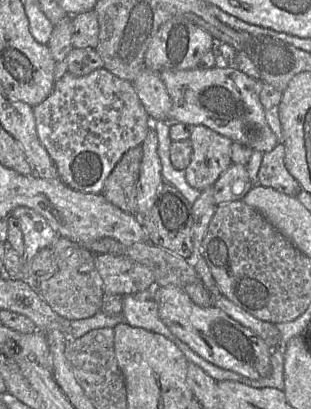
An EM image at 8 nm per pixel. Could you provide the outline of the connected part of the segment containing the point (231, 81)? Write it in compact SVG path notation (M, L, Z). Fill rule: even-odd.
M234 66L163 70L159 75L172 100L170 122L203 125L233 142L263 153L277 145L277 137L266 120L260 102L260 79L253 79Z

